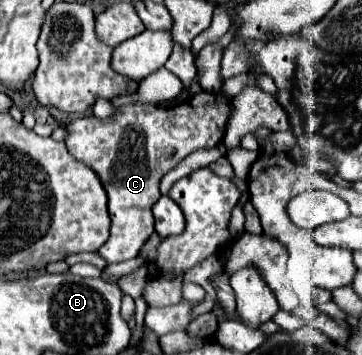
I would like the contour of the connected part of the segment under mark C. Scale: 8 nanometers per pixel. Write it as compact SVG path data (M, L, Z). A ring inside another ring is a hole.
M199 91L183 105L175 107L119 107L113 119L99 121L97 117L81 117L67 125L69 137L65 145L81 163L89 165L101 179L109 197L111 235L97 251L107 263L121 263L139 255L153 229L153 203L159 201L159 181L183 157L197 149L215 147L223 133L231 105L219 93Z

